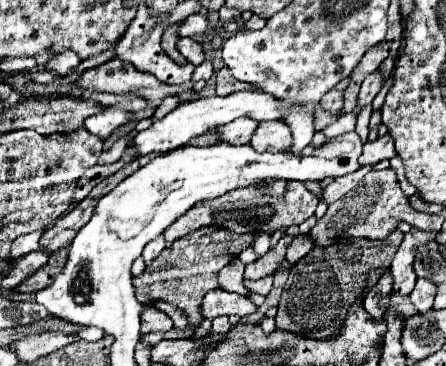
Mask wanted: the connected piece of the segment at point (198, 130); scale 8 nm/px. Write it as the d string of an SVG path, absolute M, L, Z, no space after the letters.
M240 91L240 93L232 93L228 97L220 97L216 93L204 93L194 101L180 103L164 119L154 121L152 127L136 133L132 139L130 151L134 153L134 159L150 155L150 153L168 153L168 151L174 151L178 147L188 145L192 139L204 135L204 131L218 127L222 123L230 123L238 117L250 117L256 121L266 121L266 119L280 119L280 117L284 117L284 113L286 113L286 105L278 103L272 95L268 95L264 91Z

